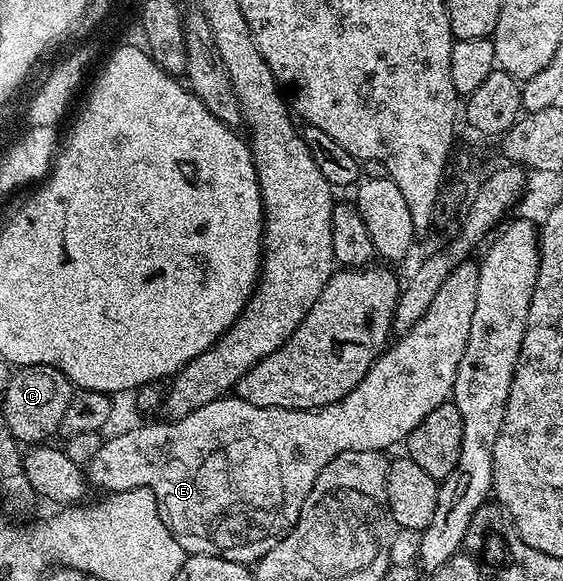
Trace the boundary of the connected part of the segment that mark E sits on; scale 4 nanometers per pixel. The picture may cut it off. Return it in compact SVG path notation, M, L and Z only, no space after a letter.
M479 262L459 263L446 281L442 281L442 289L430 301L430 309L397 338L400 339L397 343L395 340L377 357L366 378L337 403L315 411L299 411L259 407L235 397L216 399L181 419L148 423L145 427L132 427L113 439L105 438L98 453L87 463L89 484L93 488L101 487L104 493L152 491L156 510L166 529L170 529L172 539L178 541L181 552L255 564L290 534L318 473L326 469L331 459L347 451L387 452L395 443L403 444L409 433L418 429L426 413L451 400L454 377L462 353L466 353L470 321L474 321L474 309L478 305L479 276Z

